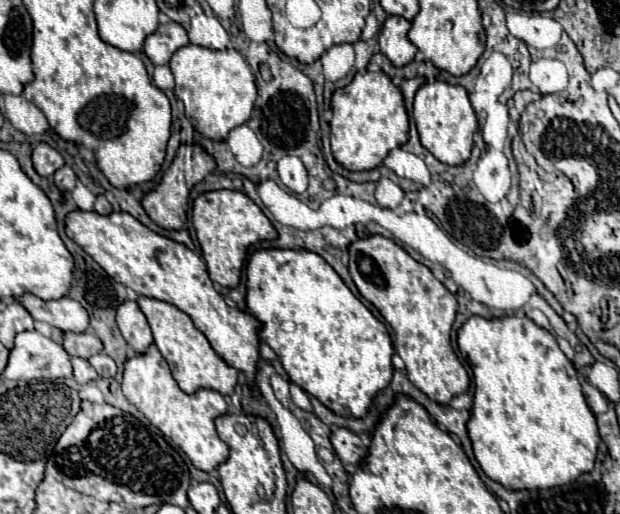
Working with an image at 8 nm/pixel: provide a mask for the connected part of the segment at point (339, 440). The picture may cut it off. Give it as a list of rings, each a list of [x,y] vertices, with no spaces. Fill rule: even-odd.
[[[334,427],[330,441],[332,441],[332,447],[342,463],[358,465],[366,457],[366,447],[364,447],[362,439],[356,433],[352,433],[350,429]]]

